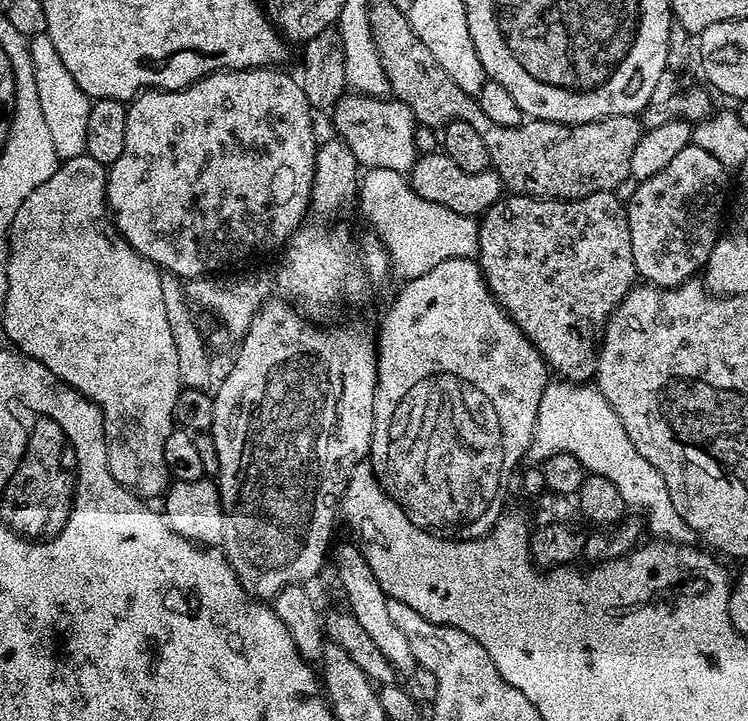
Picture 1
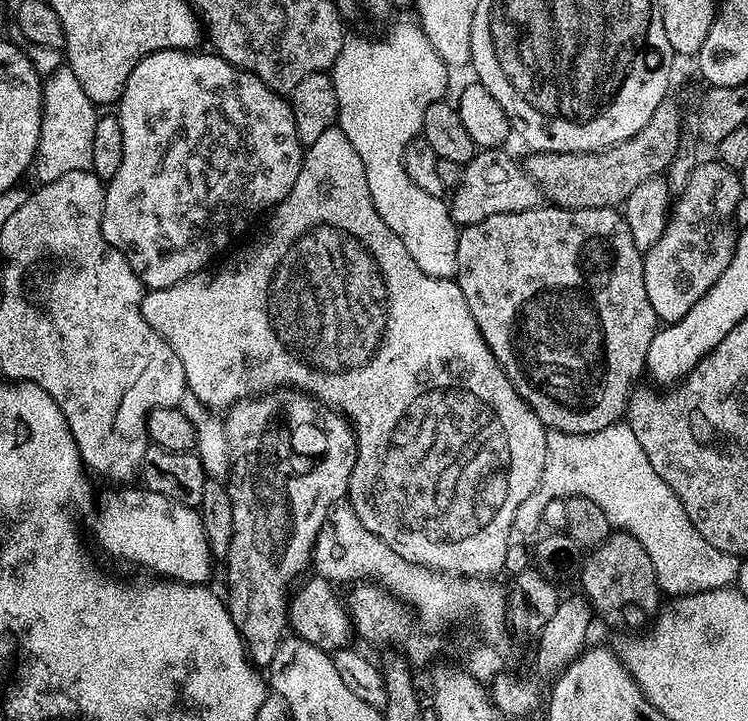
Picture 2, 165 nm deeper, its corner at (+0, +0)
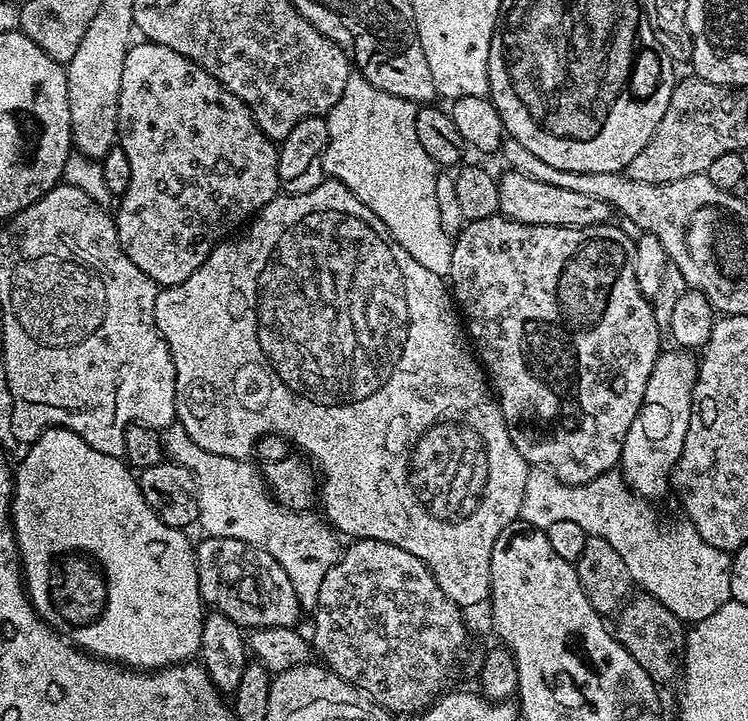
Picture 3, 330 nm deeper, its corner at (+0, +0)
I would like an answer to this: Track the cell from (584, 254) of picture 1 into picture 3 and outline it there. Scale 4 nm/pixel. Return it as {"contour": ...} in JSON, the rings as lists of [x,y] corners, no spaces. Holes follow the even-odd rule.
{"contour":[[[497,214],[490,218],[478,218],[477,220],[467,221],[464,227],[460,229],[460,233],[452,241],[452,265],[448,271],[450,291],[455,303],[458,305],[459,311],[462,313],[463,319],[466,321],[466,332],[470,337],[471,343],[474,345],[474,351],[490,381],[491,387],[494,389],[494,395],[504,415],[504,421],[510,430],[512,444],[518,450],[518,454],[522,454],[522,458],[530,466],[539,466],[541,469],[551,472],[556,479],[562,481],[564,484],[571,484],[573,486],[590,482],[594,478],[601,476],[604,472],[613,471],[619,465],[622,446],[626,438],[626,430],[630,430],[630,422],[634,422],[638,410],[644,404],[646,378],[650,378],[650,370],[654,370],[654,362],[660,357],[662,351],[662,345],[660,345],[660,324],[656,321],[655,310],[652,309],[653,301],[638,290],[638,278],[634,278],[634,258],[636,257],[635,239],[631,235],[628,237],[622,229],[615,228],[614,225],[615,223],[609,222],[606,224],[595,224],[594,226],[582,226],[581,228],[571,228],[570,226],[538,226],[537,224],[523,224],[517,220],[510,220],[503,214]]]}

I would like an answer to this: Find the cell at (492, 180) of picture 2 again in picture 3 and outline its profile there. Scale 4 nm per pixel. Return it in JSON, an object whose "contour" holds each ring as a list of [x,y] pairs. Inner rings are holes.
{"contour":[[[511,170],[499,177],[498,202],[500,212],[510,220],[523,224],[538,226],[594,226],[606,224],[613,219],[614,209],[602,198],[593,198],[586,194],[578,194],[574,190],[565,190],[562,186],[550,186],[550,182],[538,182],[538,178],[530,178],[526,174],[518,174]]]}

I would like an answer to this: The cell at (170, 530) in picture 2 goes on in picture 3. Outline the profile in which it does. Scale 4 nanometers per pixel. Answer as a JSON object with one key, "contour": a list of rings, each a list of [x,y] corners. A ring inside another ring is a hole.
{"contour":[[[48,426],[45,432],[33,442],[24,456],[24,461],[14,468],[14,483],[12,485],[12,529],[16,531],[16,551],[20,554],[20,567],[24,578],[24,586],[28,593],[28,602],[38,613],[41,620],[52,631],[63,636],[74,648],[87,652],[102,660],[113,661],[125,668],[133,670],[155,670],[157,668],[170,668],[174,664],[191,661],[200,651],[202,626],[206,615],[206,605],[200,599],[198,590],[198,570],[196,569],[196,553],[193,541],[188,541],[181,529],[166,526],[162,518],[142,498],[142,490],[137,473],[121,457],[102,454],[102,450],[94,450],[78,434],[69,428]],[[72,552],[76,556],[89,556],[100,563],[104,571],[104,592],[92,588],[88,580],[68,580],[68,567],[72,564]]]}

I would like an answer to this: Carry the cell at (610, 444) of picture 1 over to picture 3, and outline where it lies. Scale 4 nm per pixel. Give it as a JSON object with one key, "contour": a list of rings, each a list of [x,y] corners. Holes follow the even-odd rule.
{"contour":[[[536,470],[529,475],[522,498],[519,519],[548,529],[550,522],[574,522],[589,536],[606,538],[626,562],[633,585],[653,596],[683,622],[710,618],[714,610],[732,599],[729,553],[710,546],[691,530],[684,540],[664,532],[660,516],[643,496],[636,495],[619,471],[604,472],[585,484],[564,484],[547,470]]]}

